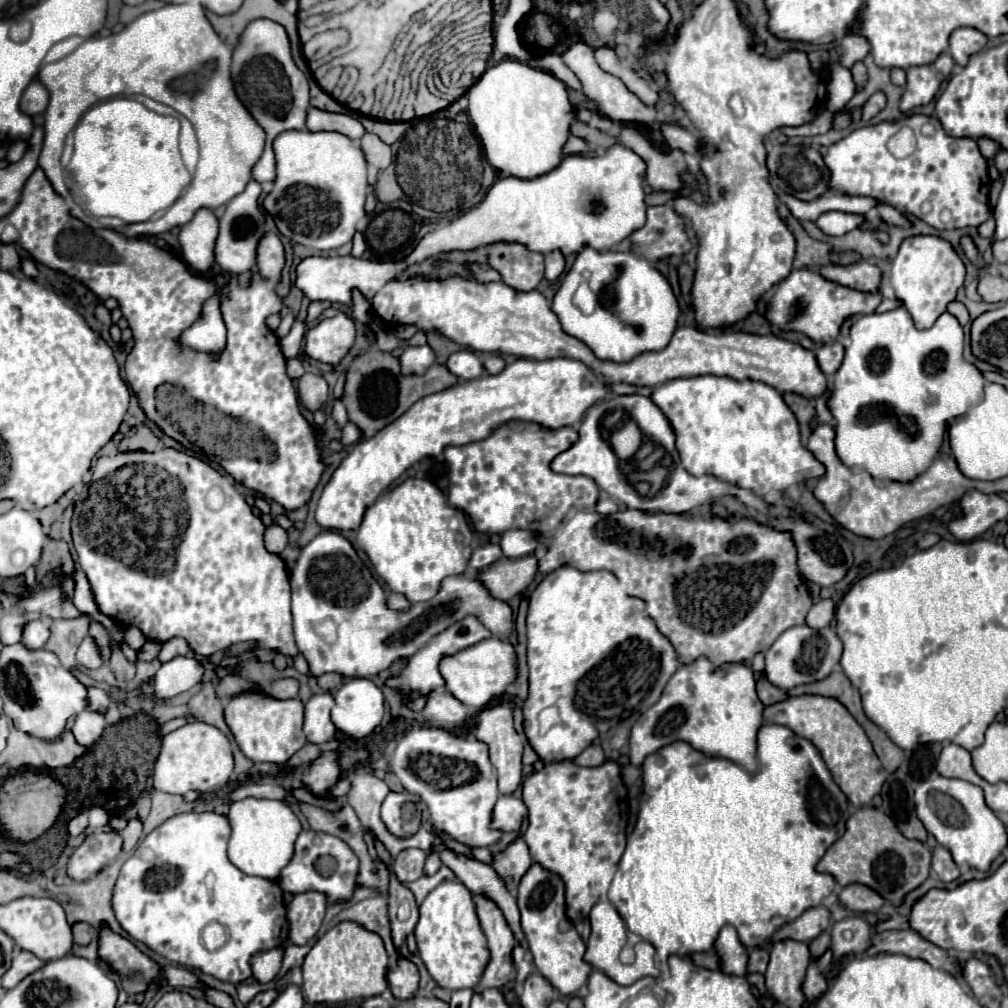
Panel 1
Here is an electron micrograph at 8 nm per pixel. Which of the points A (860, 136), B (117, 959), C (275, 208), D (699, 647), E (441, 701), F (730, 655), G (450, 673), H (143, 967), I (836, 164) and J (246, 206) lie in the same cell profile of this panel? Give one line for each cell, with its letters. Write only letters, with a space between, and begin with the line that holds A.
A I
B H
C
D F
E
G
J

